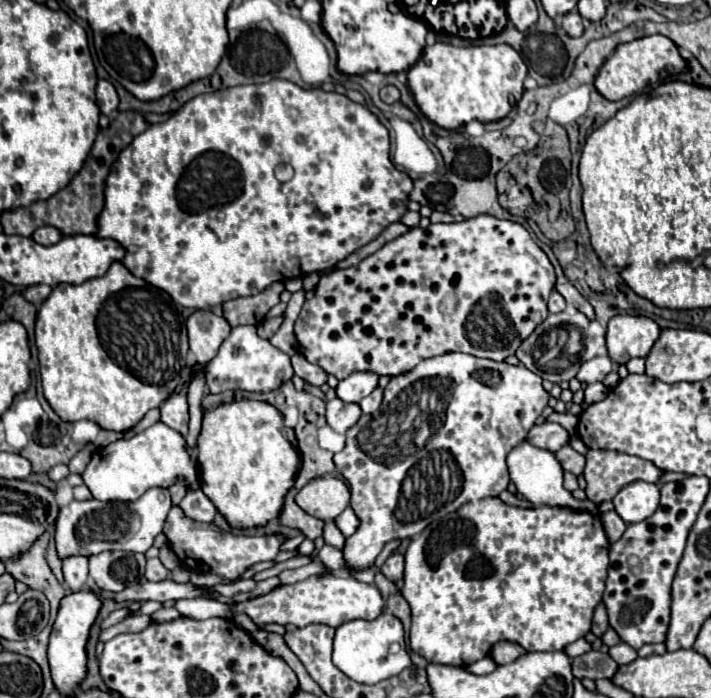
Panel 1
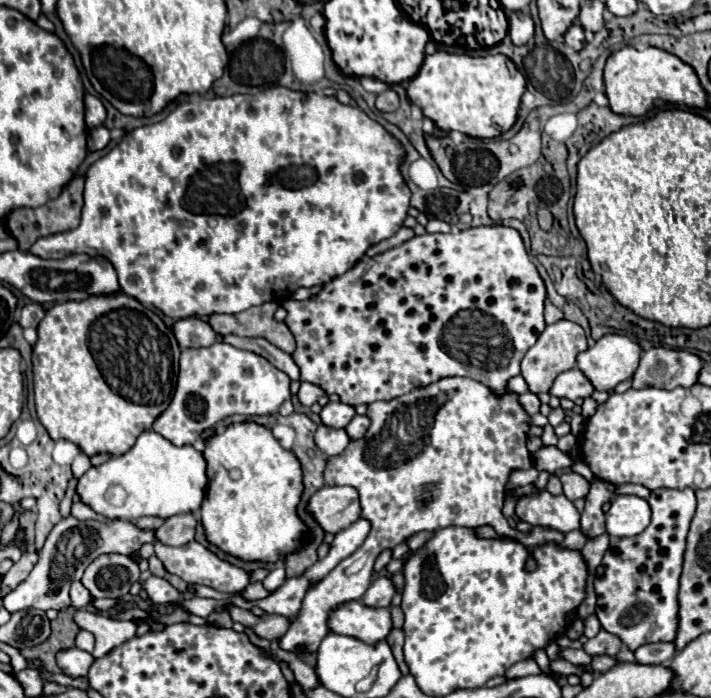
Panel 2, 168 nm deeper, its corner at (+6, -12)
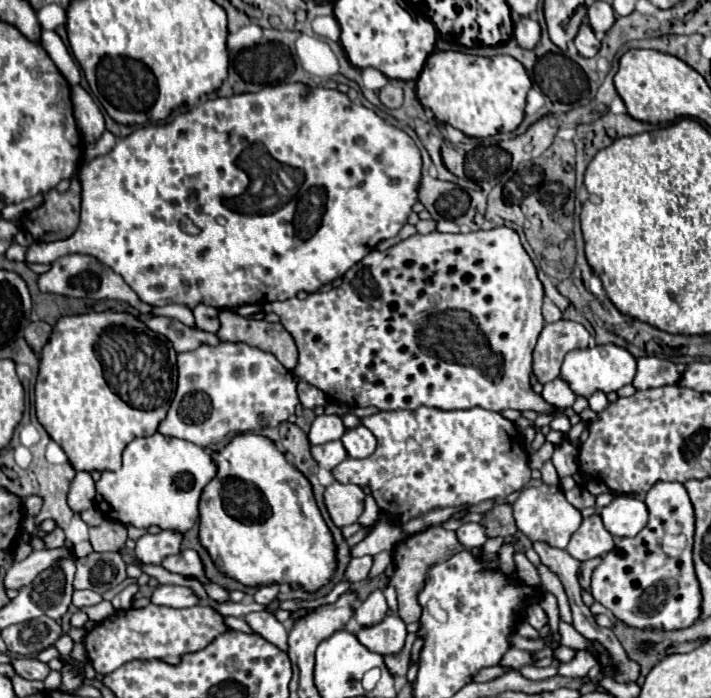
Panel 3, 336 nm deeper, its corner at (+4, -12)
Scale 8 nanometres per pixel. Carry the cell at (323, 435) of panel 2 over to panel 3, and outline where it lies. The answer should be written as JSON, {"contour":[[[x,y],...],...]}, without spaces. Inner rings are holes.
{"contour":[[[332,440],[332,442],[326,442],[326,444],[312,446],[312,456],[314,456],[314,460],[320,464],[320,468],[332,470],[332,468],[338,466],[348,454],[346,454],[344,444],[342,444],[340,440]]]}

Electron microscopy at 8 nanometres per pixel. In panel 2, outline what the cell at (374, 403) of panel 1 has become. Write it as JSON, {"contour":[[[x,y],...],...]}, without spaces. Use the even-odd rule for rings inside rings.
{"contour":[[[354,416],[354,418],[350,420],[350,424],[346,426],[348,438],[350,438],[350,440],[360,440],[360,438],[364,438],[364,432],[368,430],[368,424],[370,424],[370,420],[368,420],[366,416]]]}

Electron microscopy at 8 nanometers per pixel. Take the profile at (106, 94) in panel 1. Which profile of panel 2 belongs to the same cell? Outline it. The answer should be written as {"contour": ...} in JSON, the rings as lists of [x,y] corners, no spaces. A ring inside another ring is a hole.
{"contour":[[[86,94],[86,96],[84,96],[84,106],[86,106],[84,118],[86,118],[88,130],[94,130],[94,128],[102,126],[104,120],[106,120],[106,108],[104,108],[104,104],[102,104],[96,96]]]}

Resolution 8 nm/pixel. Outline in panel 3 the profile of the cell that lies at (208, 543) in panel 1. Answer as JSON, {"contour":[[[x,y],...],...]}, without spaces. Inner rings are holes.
{"contour":[[[182,550],[178,554],[172,554],[172,556],[166,556],[162,560],[162,566],[170,572],[176,572],[176,574],[186,574],[186,576],[194,576],[198,578],[202,584],[210,584],[210,580],[206,578],[206,572],[204,572],[204,564],[198,556],[196,550]]]}

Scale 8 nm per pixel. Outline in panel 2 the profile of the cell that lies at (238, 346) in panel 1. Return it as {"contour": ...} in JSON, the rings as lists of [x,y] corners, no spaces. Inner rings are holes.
{"contour":[[[216,342],[208,348],[186,348],[180,354],[180,372],[174,398],[156,418],[154,432],[162,434],[176,446],[194,444],[204,430],[228,416],[276,414],[288,398],[290,378],[254,352],[240,350],[224,342]]]}

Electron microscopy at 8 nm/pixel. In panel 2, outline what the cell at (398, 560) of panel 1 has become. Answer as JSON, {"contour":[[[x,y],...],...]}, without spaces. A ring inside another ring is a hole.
{"contour":[[[380,576],[378,580],[374,580],[370,584],[370,588],[366,590],[366,594],[362,596],[362,604],[372,606],[372,608],[390,606],[392,596],[394,596],[394,584],[392,584],[392,580]]]}

